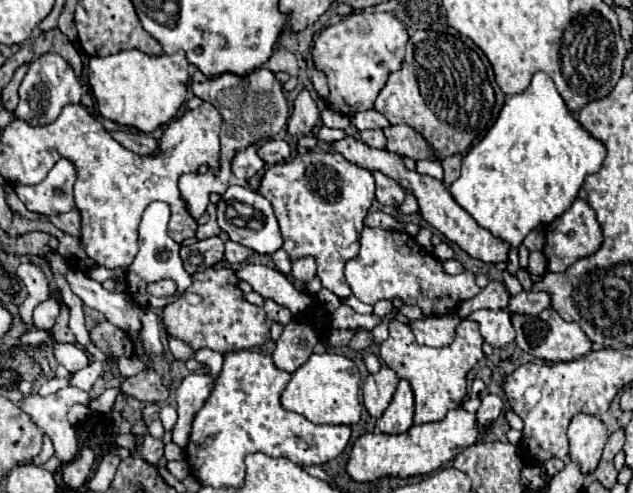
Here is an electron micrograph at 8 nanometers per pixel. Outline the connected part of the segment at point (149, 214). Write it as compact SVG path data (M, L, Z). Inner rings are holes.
M152 202L144 210L144 214L142 214L142 222L140 222L140 250L138 250L134 262L128 266L128 272L126 272L126 292L128 292L128 296L136 304L140 304L140 308L164 308L166 304L178 300L186 292L186 288L192 284L192 278L182 268L182 260L178 256L180 246L166 232L168 216L170 216L170 208L164 202ZM164 278L170 278L170 280L176 282L176 286L178 286L176 294L170 296L170 298L154 298L154 296L150 296L146 292L146 286L152 284L152 282L164 280Z

